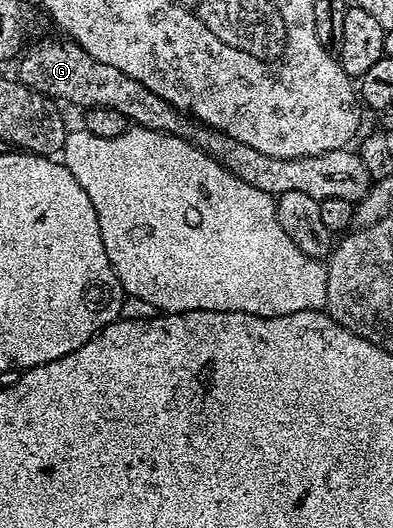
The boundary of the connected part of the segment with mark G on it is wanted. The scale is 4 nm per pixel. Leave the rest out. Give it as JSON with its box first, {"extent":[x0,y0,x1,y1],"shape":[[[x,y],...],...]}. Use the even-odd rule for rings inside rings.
{"extent":[20,38,371,202],"shape":[[[68,38],[60,39],[30,43],[20,53],[21,83],[44,96],[52,96],[58,102],[70,100],[71,103],[78,104],[81,110],[107,106],[119,110],[119,114],[126,116],[138,128],[181,136],[221,161],[224,168],[243,178],[243,182],[270,194],[303,190],[303,194],[311,194],[311,198],[319,201],[343,198],[356,202],[369,193],[371,177],[367,166],[363,166],[360,155],[348,147],[290,160],[259,154],[259,150],[251,150],[251,146],[243,146],[243,142],[235,142],[235,138],[207,128],[192,116],[180,112],[175,105],[168,104],[163,98],[159,98],[159,94],[147,90],[147,86],[131,78],[131,74],[123,74],[123,70],[115,70],[115,66],[107,66],[107,62],[99,62],[99,58],[91,58],[87,50]]]}

